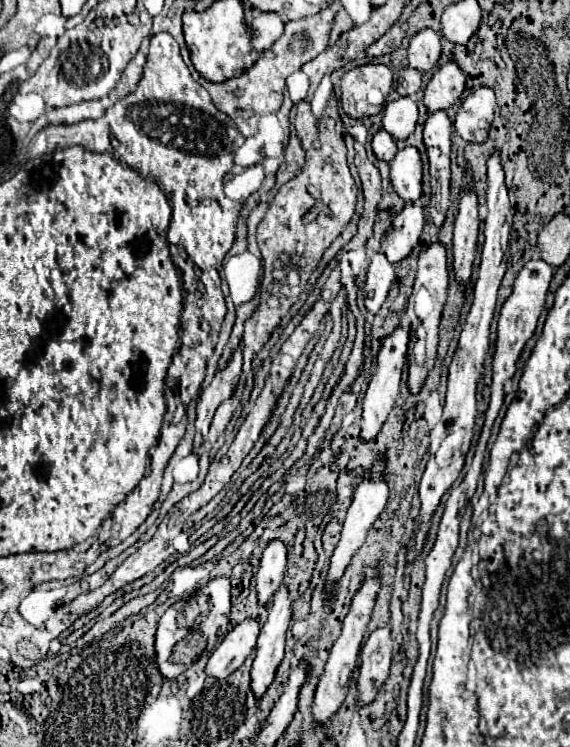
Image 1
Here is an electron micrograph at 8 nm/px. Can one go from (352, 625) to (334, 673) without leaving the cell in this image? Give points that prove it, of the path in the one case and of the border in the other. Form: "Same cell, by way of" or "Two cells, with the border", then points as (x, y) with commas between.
Same cell, by way of (348, 649)

